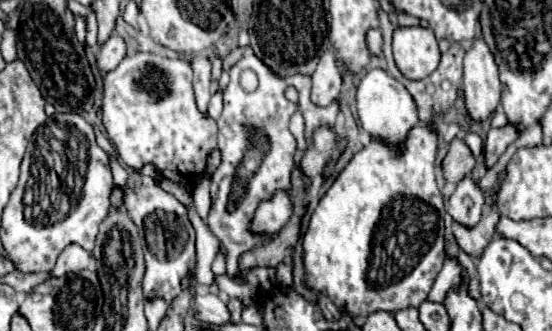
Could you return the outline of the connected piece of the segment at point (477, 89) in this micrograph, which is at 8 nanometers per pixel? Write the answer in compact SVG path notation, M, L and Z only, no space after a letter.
M482 35L476 37L470 51L466 51L462 89L468 113L474 121L486 119L500 103L498 67Z

